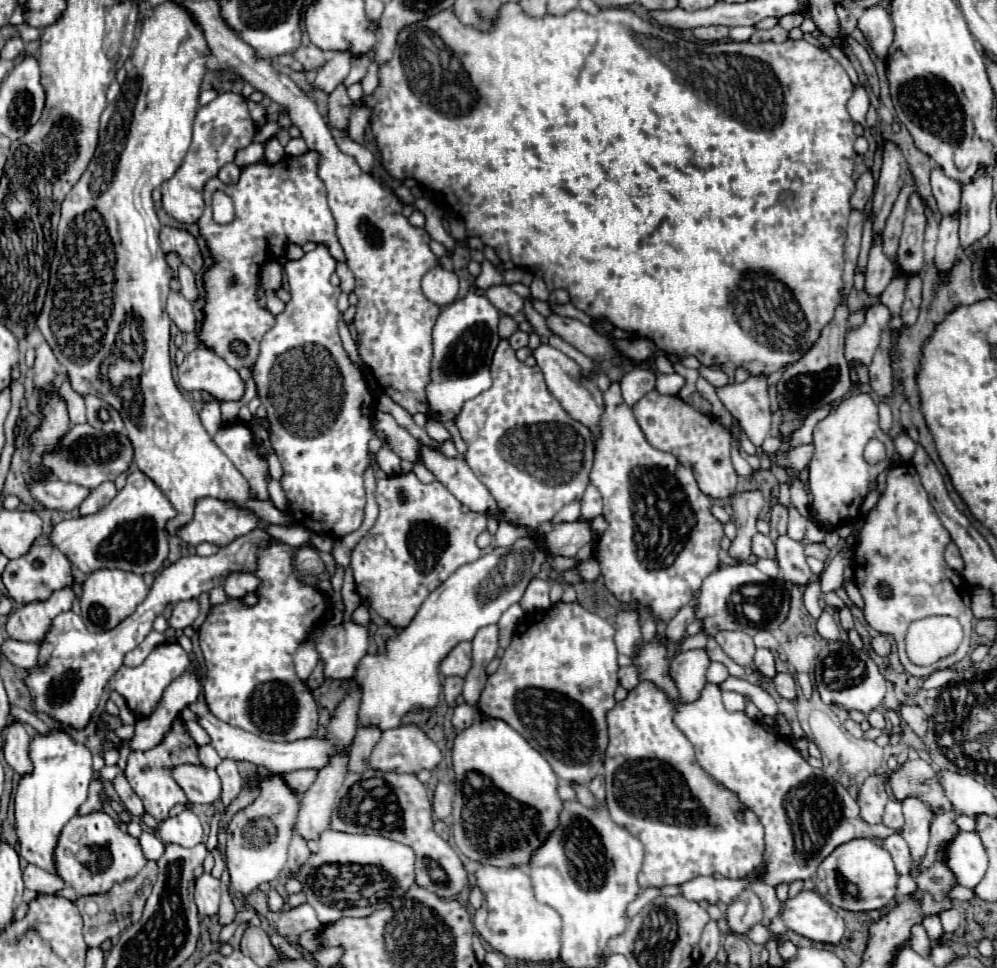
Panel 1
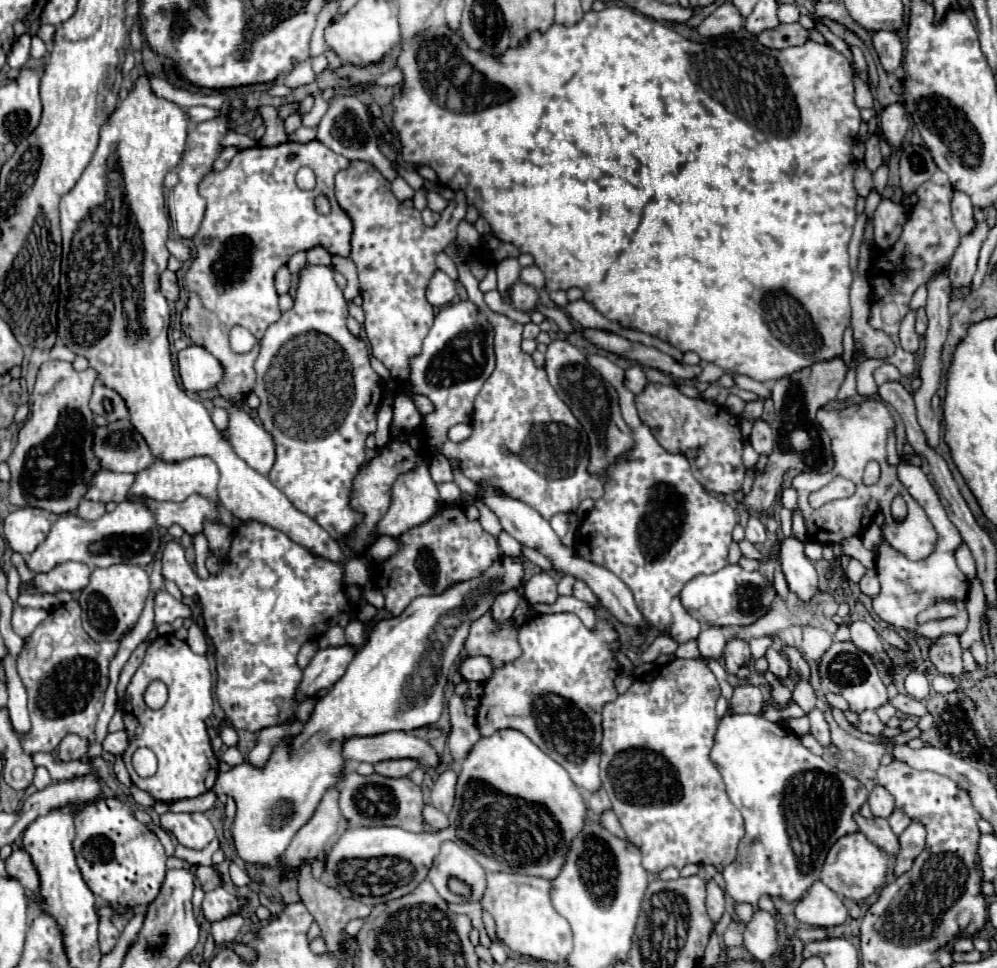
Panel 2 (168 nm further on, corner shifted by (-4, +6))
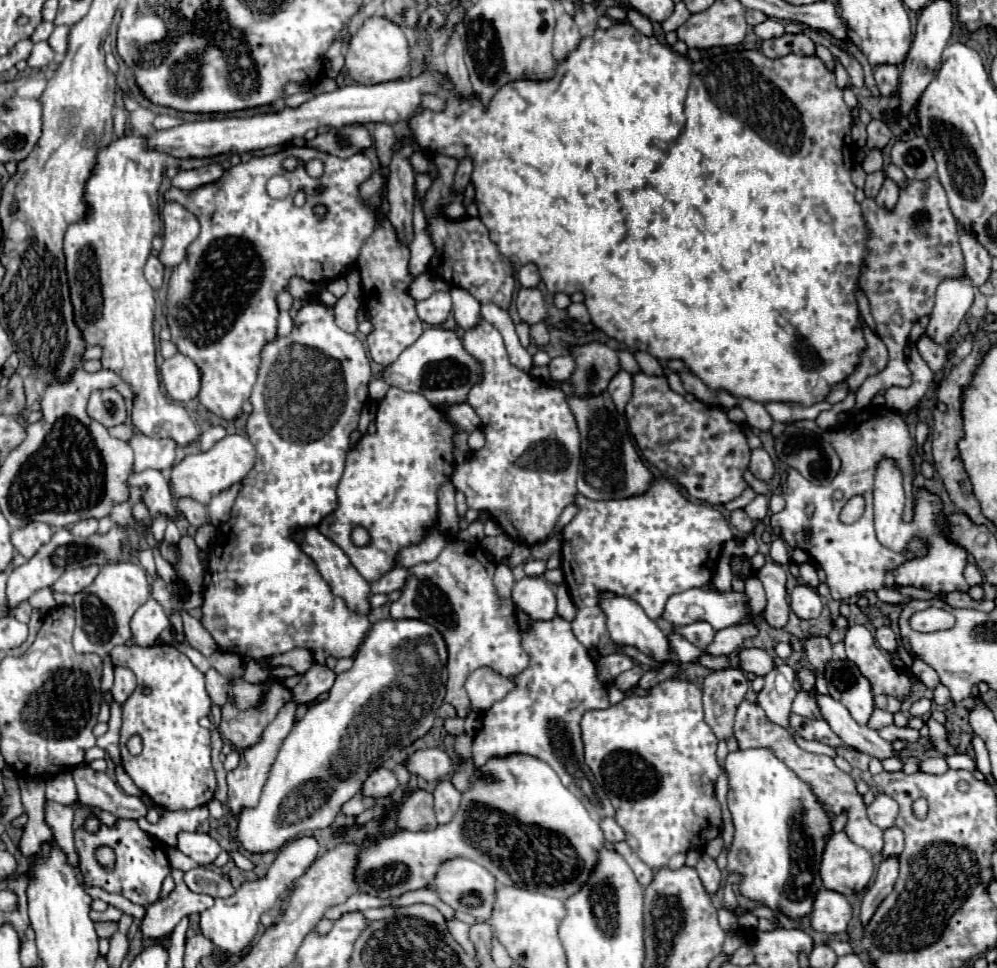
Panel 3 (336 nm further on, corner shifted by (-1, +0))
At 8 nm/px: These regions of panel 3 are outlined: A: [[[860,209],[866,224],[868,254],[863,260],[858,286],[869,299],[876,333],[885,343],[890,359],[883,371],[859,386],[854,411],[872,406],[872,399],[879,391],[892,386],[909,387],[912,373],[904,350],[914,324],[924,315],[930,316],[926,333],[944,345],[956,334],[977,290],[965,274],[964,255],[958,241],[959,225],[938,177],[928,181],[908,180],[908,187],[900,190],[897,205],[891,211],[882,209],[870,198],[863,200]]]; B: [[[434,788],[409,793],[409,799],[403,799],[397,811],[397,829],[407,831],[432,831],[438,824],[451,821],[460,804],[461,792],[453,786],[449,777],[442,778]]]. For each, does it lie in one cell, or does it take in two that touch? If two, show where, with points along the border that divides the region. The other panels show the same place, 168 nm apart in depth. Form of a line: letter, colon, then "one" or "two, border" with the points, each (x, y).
A: two, border (964, 274), (960, 273), (957, 276), (946, 277), (936, 287), (930, 315)
B: two, border (431, 790), (433, 811), (438, 823)

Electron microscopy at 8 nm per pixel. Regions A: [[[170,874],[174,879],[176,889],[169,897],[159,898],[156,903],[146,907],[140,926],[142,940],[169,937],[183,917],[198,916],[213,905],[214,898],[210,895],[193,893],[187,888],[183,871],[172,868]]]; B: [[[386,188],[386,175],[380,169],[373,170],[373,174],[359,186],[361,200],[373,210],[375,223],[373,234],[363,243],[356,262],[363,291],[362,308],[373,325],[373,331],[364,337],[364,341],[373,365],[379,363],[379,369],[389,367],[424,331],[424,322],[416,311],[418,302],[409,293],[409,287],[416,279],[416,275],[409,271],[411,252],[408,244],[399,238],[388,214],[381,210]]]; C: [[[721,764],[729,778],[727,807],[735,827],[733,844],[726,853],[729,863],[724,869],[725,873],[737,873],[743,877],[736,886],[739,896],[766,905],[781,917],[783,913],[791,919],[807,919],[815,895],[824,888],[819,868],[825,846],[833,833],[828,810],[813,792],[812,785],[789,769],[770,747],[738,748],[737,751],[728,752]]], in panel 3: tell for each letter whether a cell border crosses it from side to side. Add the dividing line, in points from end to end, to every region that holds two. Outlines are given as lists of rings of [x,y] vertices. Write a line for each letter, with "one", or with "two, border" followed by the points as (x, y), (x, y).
A: one
B: one
C: one

